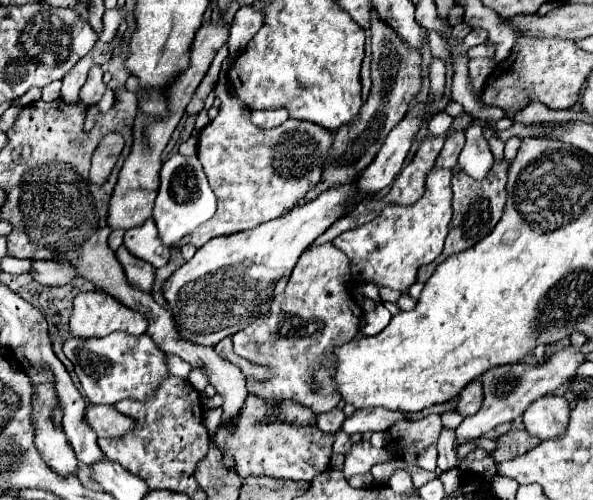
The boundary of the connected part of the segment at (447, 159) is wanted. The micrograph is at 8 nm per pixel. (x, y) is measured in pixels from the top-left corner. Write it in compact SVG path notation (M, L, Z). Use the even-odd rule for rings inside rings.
M452 133L452 135L446 139L440 155L436 157L436 167L452 169L452 165L458 163L458 155L460 155L462 147L464 147L464 133Z

